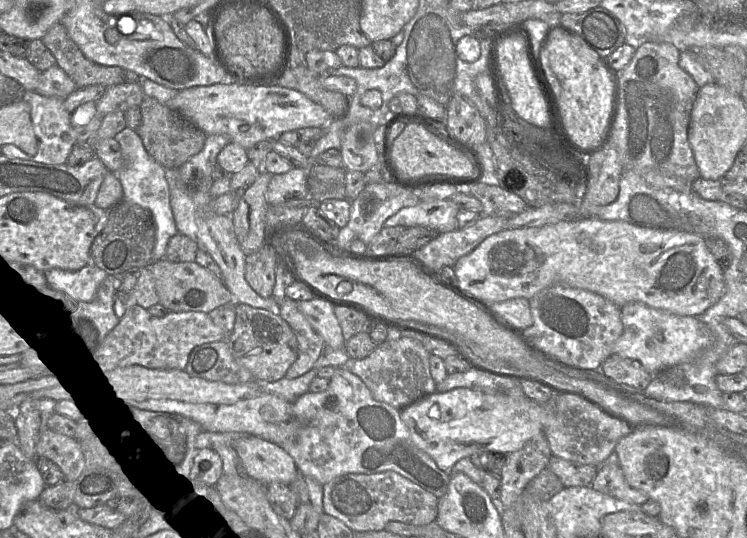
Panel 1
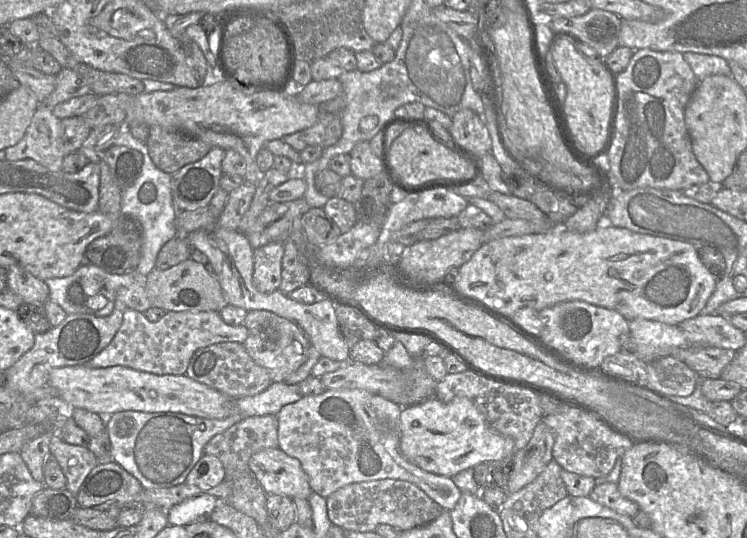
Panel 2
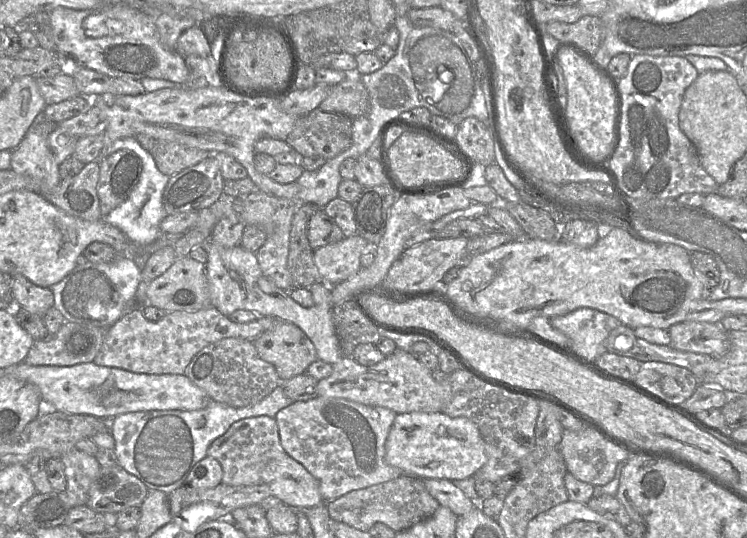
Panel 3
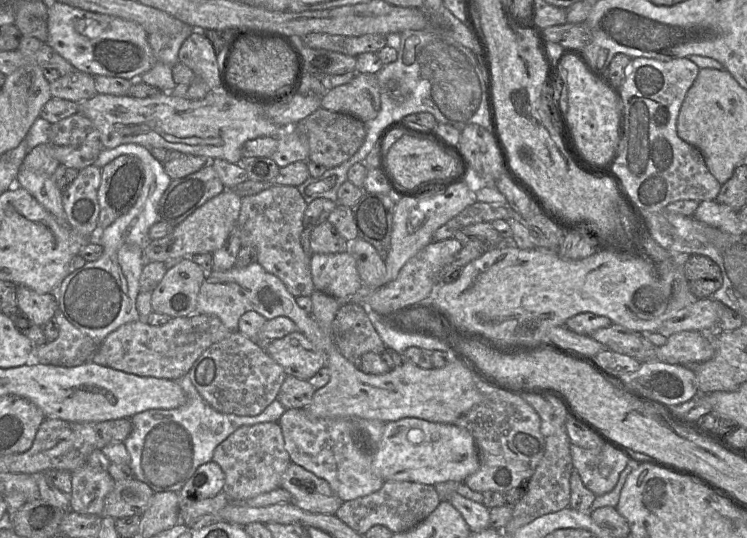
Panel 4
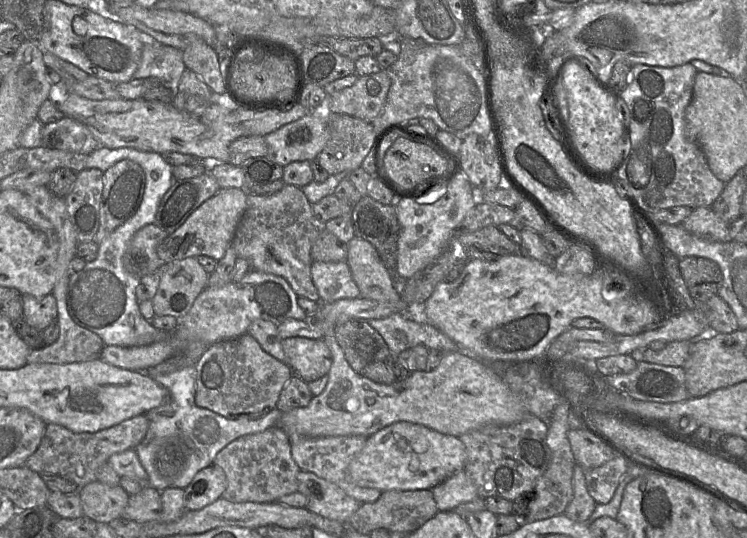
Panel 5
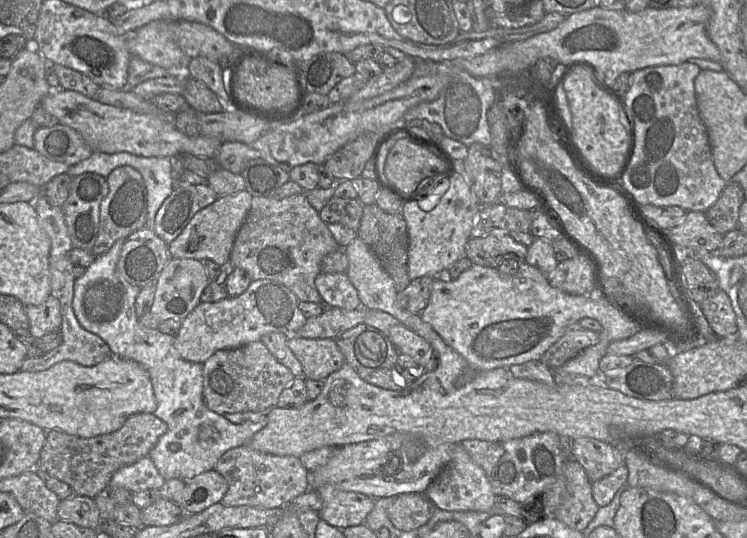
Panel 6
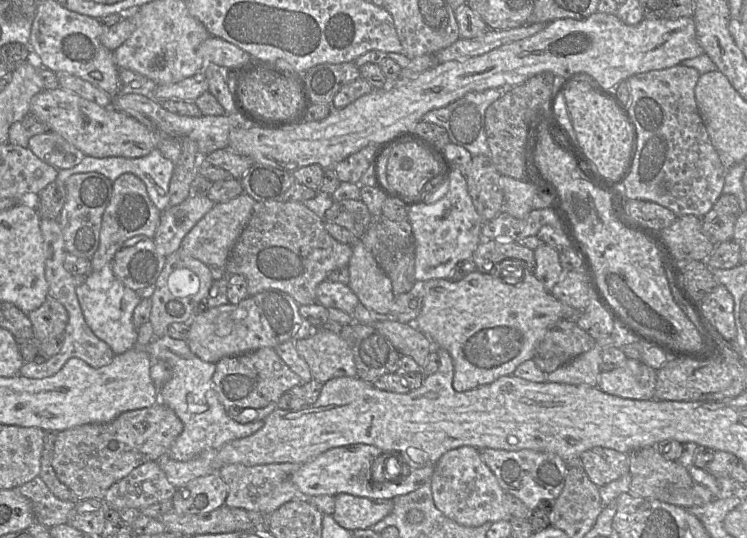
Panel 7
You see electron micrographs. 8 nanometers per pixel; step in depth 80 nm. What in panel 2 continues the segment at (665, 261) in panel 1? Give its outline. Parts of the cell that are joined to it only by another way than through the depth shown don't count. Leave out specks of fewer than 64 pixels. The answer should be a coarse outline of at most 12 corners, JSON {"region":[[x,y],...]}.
{"region":[[600,227],[486,242],[450,287],[511,316],[582,300],[669,325],[717,280],[690,243]]}

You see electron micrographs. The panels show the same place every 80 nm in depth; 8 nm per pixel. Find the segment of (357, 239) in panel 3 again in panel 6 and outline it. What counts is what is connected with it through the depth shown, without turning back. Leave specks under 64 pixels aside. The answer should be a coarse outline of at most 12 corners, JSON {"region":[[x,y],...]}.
{"region":[[320,272],[315,287],[327,307],[355,310],[346,273]]}

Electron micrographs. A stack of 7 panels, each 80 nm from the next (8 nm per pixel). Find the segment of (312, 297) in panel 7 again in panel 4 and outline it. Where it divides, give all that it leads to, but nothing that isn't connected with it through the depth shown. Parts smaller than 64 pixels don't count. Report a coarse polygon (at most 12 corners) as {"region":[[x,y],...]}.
{"region":[[297,187],[242,198],[241,246],[294,297],[315,290]]}

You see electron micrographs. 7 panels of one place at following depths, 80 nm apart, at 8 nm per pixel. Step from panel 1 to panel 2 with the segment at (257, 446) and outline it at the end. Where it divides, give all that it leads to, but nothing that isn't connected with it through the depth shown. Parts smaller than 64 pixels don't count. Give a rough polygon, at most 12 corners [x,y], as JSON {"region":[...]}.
{"region":[[279,448],[249,467],[267,495],[308,500],[299,460]]}

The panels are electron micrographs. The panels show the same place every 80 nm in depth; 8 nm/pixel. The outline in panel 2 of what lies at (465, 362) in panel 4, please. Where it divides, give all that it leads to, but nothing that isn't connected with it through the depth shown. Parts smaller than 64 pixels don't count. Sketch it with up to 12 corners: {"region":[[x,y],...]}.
{"region":[[395,341],[381,363],[346,361],[327,390],[363,389],[402,408],[435,396],[423,361]]}

